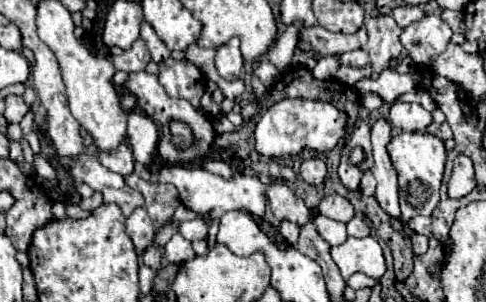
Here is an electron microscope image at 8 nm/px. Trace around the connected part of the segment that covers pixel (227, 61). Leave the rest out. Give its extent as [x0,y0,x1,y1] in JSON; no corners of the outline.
[214,37,242,81]

